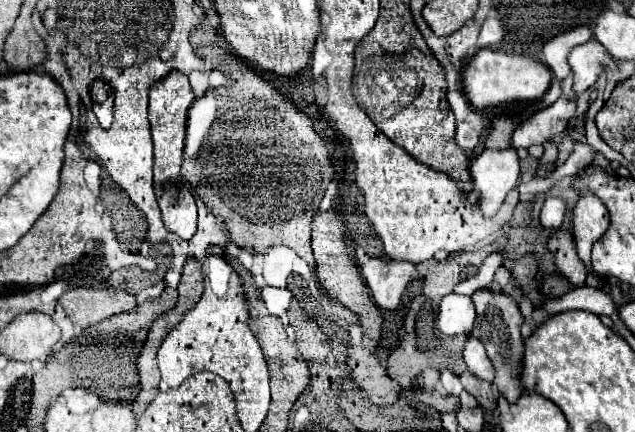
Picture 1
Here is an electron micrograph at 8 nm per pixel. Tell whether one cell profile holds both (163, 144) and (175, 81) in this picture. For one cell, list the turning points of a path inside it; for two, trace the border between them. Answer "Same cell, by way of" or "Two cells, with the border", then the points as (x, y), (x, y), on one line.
Same cell, by way of (159, 138), (173, 131), (186, 85)

